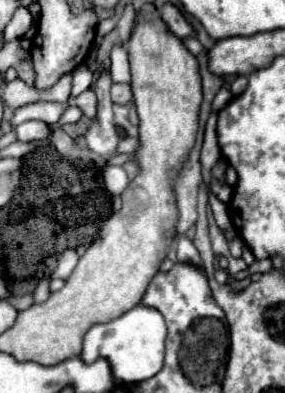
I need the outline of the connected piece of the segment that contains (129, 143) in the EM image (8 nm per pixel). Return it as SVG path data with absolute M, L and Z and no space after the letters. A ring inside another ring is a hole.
M123 136L119 140L119 146L117 146L117 154L133 154L137 150L137 138L133 136Z

